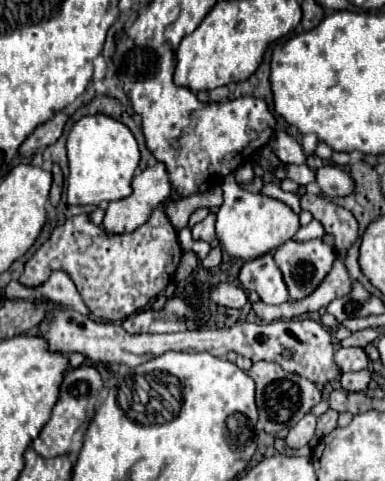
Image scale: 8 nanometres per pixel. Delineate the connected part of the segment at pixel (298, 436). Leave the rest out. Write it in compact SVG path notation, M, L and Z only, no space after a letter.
M306 414L296 426L290 428L290 432L286 436L286 446L294 448L294 450L306 446L314 436L314 428L316 428L316 416L314 414Z

